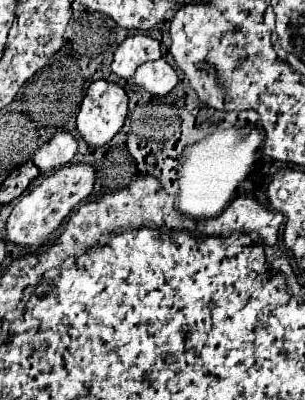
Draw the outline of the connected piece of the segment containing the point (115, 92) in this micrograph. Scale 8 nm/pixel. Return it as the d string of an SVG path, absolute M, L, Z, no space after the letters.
M98 79L90 83L76 125L88 145L106 145L124 125L128 113L128 95L118 83Z

